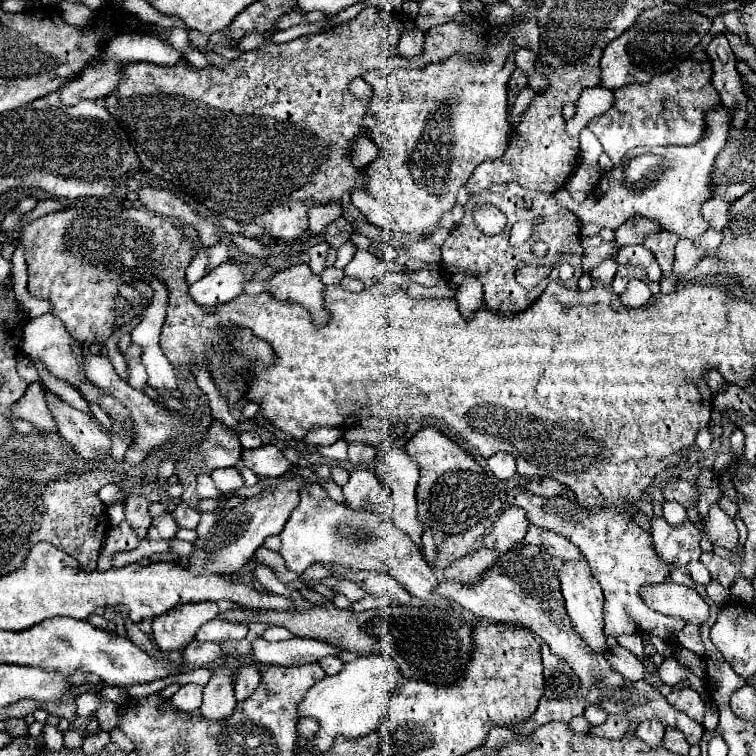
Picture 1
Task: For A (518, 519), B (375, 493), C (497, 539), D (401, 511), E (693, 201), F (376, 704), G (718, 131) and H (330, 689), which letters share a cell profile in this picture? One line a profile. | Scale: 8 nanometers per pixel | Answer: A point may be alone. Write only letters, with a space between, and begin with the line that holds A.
A C
B
D
E G
F H

